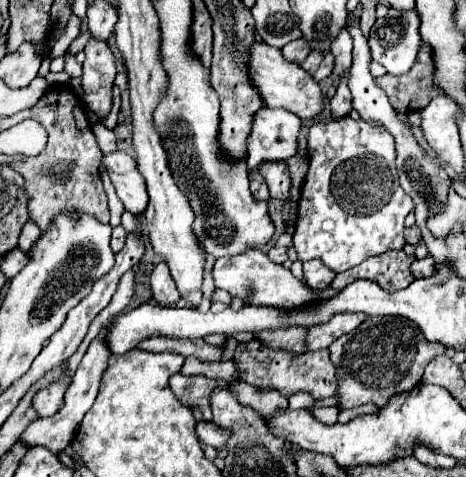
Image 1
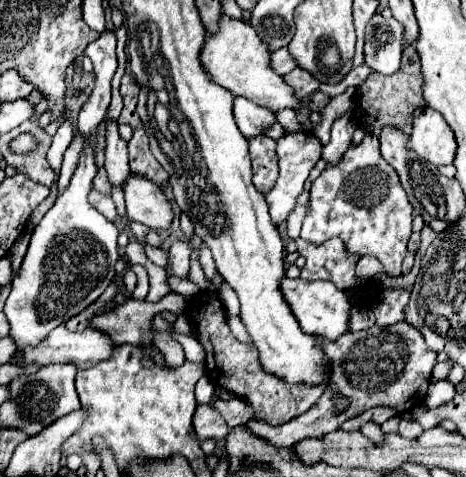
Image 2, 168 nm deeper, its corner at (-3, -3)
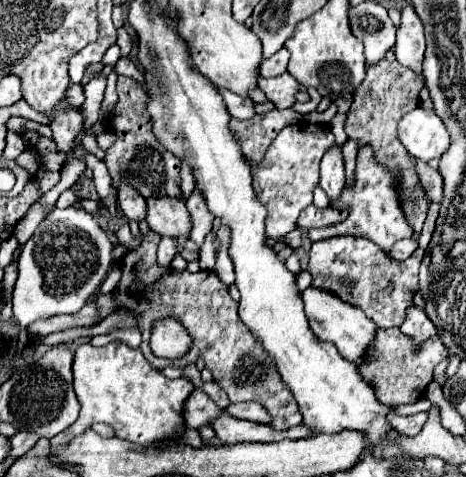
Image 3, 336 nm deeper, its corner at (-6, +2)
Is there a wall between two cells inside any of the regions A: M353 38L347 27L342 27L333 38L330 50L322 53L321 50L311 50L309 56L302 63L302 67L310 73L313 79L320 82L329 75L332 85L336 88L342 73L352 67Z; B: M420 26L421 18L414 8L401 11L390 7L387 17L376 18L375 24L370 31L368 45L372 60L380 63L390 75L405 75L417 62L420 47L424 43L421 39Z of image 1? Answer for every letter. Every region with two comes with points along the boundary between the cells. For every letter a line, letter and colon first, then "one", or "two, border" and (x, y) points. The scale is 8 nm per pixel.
A: two, border (330, 49), (335, 58), (335, 66), (331, 71), (331, 75)
B: one

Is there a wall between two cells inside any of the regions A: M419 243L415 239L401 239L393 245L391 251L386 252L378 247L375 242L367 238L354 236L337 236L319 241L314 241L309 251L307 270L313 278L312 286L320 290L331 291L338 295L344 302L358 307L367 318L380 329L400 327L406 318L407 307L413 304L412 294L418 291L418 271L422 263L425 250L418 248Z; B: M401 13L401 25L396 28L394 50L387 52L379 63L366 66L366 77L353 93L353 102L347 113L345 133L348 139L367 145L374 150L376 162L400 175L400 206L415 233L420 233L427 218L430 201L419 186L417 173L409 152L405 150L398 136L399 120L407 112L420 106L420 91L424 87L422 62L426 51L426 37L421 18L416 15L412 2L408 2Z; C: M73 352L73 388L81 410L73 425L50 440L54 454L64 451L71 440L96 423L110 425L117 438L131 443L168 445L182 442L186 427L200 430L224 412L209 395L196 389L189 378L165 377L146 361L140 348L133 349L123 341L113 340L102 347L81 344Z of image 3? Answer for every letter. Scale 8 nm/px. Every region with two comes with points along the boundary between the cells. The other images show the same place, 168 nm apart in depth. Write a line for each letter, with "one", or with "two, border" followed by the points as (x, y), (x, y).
A: two, border (417, 247), (403, 260), (395, 260), (389, 257), (387, 255), (388, 252)
B: two, border (394, 50), (394, 56), (403, 65), (415, 70), (420, 75)
C: two, border (195, 389), (188, 395), (182, 410), (183, 422), (186, 426)

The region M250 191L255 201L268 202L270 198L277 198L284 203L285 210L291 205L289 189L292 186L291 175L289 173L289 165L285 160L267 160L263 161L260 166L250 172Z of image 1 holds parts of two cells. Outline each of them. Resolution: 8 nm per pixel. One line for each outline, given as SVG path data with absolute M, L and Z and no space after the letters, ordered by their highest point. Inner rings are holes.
M285 160L263 161L258 168L258 173L264 177L269 188L270 198L277 198L284 203L285 210L291 205L289 189L292 186L289 165Z
M258 168L253 169L249 175L250 191L255 201L270 200L269 188L266 185L264 177L258 173Z

